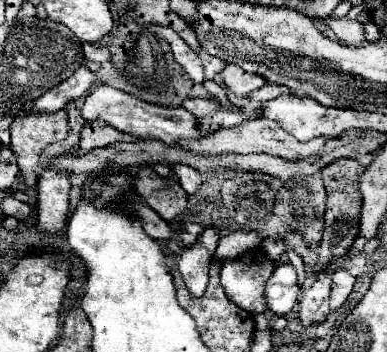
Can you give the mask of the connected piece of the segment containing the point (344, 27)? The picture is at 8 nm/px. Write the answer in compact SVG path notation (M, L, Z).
M347 16L343 18L321 18L319 20L321 24L325 24L327 28L331 28L335 32L335 36L345 42L347 46L357 46L359 42L365 42L365 36L363 36L363 26L357 22L357 20L351 20Z

